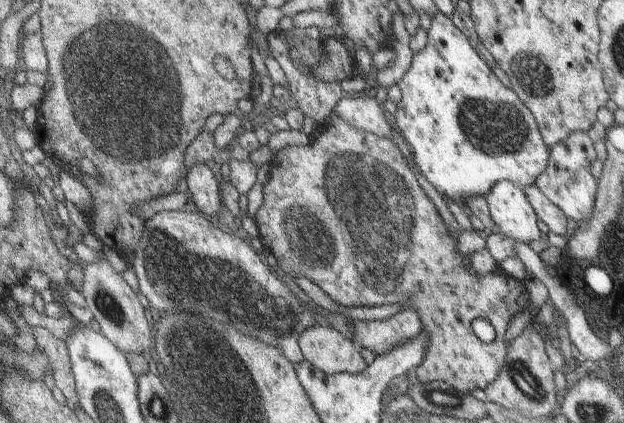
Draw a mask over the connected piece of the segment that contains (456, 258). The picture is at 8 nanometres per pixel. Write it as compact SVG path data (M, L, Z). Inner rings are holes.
M338 118L330 120L330 124L319 126L319 129L313 132L307 145L286 146L282 148L278 154L272 156L270 162L270 176L272 182L266 182L263 186L263 206L262 214L255 214L254 220L258 229L258 238L263 250L278 260L278 268L295 281L297 277L304 276L312 283L315 283L326 295L338 305L343 307L364 308L375 306L388 306L395 302L404 304L405 307L410 306L418 312L416 321L419 327L424 328L428 332L428 340L430 344L424 348L424 356L421 364L414 368L414 374L418 378L418 382L428 384L428 382L444 382L456 391L469 393L472 390L484 388L498 376L500 368L504 366L506 357L506 330L512 316L518 314L520 310L530 308L528 306L528 294L521 284L514 278L507 276L504 271L491 271L488 274L476 274L472 272L472 268L462 262L462 257L456 250L457 230L452 230L451 234L446 234L446 226L444 226L444 214L440 214L440 206L436 206L436 202L432 202L432 198L428 198L428 190L424 190L424 182L420 182L420 175L416 174L416 170L412 170L412 166L408 166L408 158L404 158L404 150L400 150L400 146L396 146L396 142L375 136L368 133L368 130L361 130L348 126L347 122ZM475 318L484 318L490 322L490 326L494 329L494 340L489 343L480 342L474 332L472 332L471 322Z

